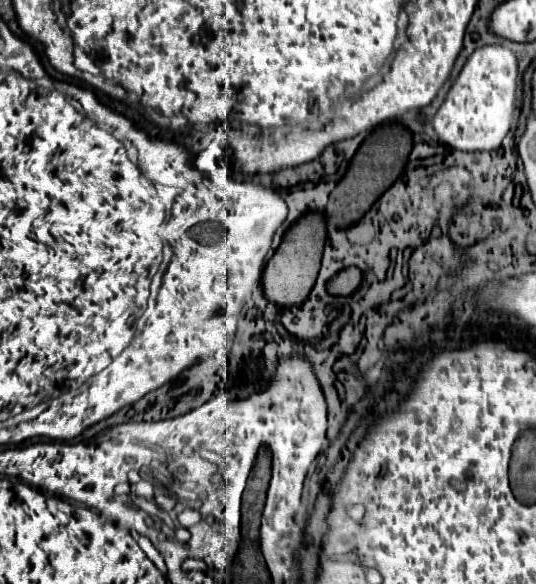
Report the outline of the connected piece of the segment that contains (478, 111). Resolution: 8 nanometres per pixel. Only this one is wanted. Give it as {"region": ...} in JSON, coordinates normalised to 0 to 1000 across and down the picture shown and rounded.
{"region":[[[903,79],[892,82],[843,151],[836,154],[825,182],[810,199],[813,229],[843,253],[854,257],[922,257],[937,247],[940,233],[951,223],[959,188],[963,188],[963,134],[966,134],[966,106],[963,96],[933,79]]]}

